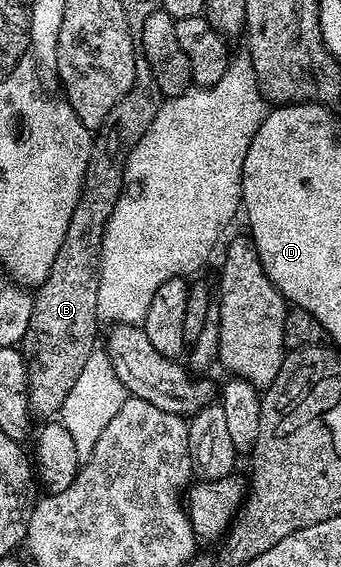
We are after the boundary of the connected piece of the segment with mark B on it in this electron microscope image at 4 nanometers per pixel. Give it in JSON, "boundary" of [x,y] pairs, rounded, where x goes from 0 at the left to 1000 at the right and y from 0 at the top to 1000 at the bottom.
{"boundary":[[[416,93],[399,95],[390,150],[378,164],[331,185],[331,199],[320,199],[290,229],[276,233],[240,346],[226,369],[214,369],[214,383],[202,383],[202,404],[191,425],[179,425],[179,439],[167,439],[155,474],[144,474],[144,489],[114,501],[100,522],[85,582],[73,587],[62,617],[79,631],[85,707],[106,734],[161,735],[176,730],[191,700],[202,700],[202,686],[214,686],[261,623],[284,617],[279,596],[296,578],[284,554],[284,510],[302,399],[320,390],[358,339],[361,300],[378,270],[402,249],[413,249],[425,228],[437,228],[460,192],[481,180],[484,171],[460,157],[460,143],[449,143],[449,122],[437,122],[431,102]]]}

